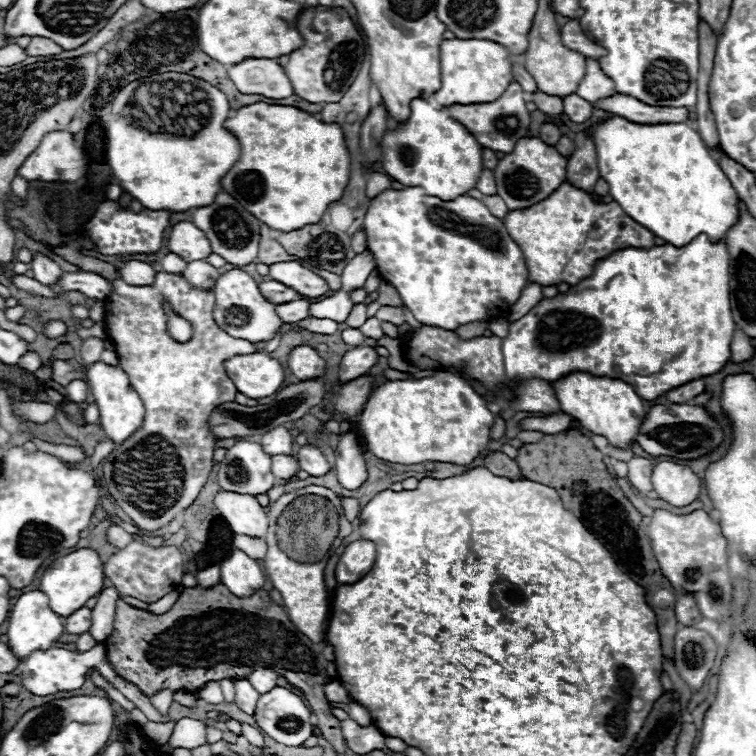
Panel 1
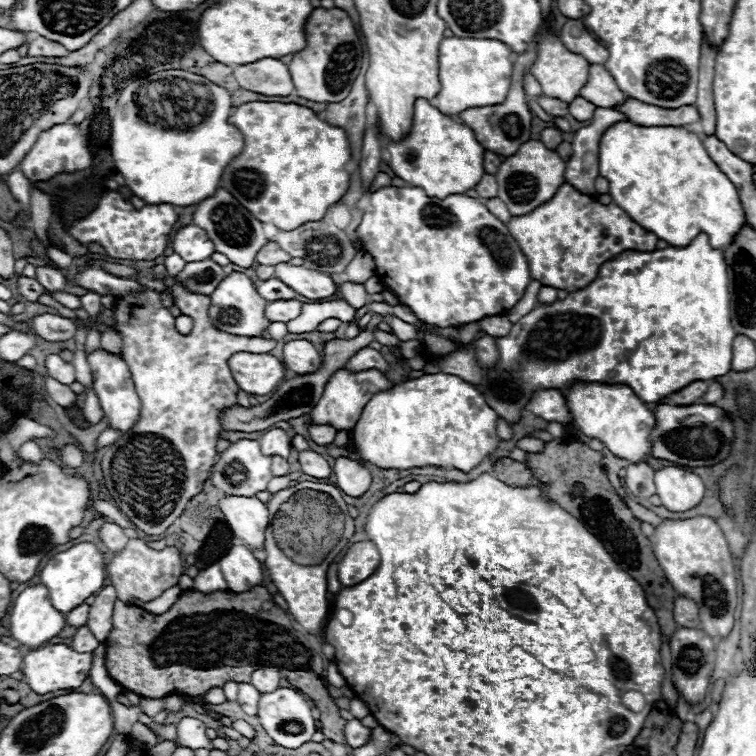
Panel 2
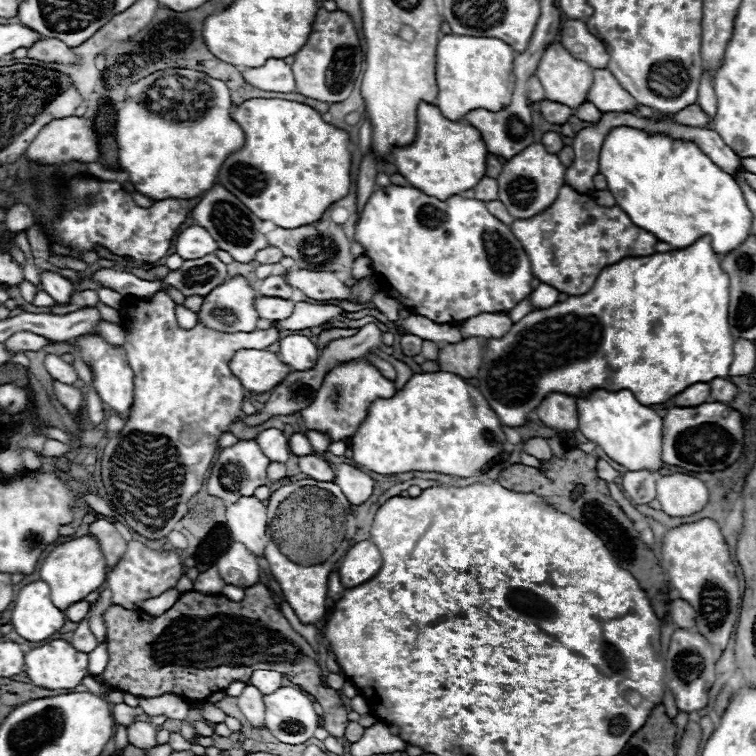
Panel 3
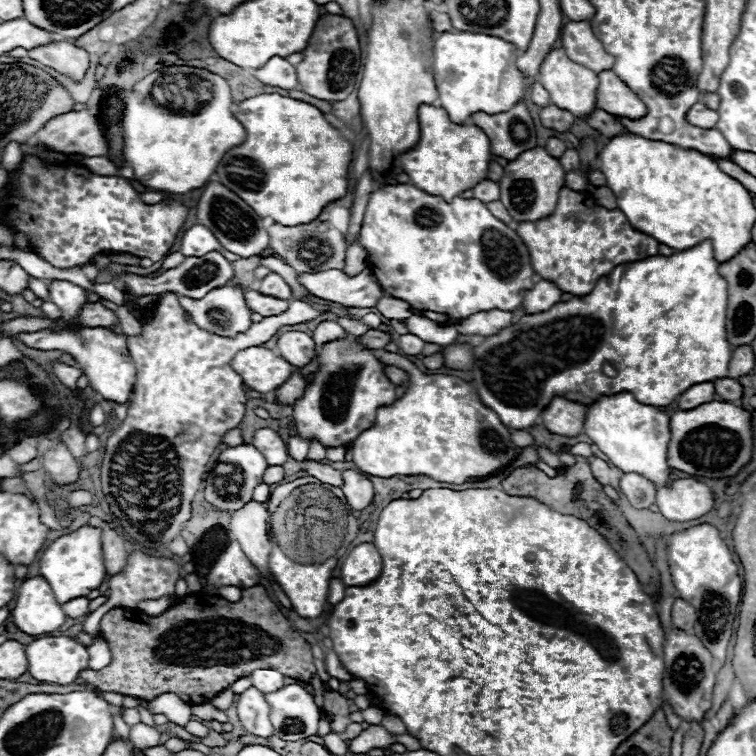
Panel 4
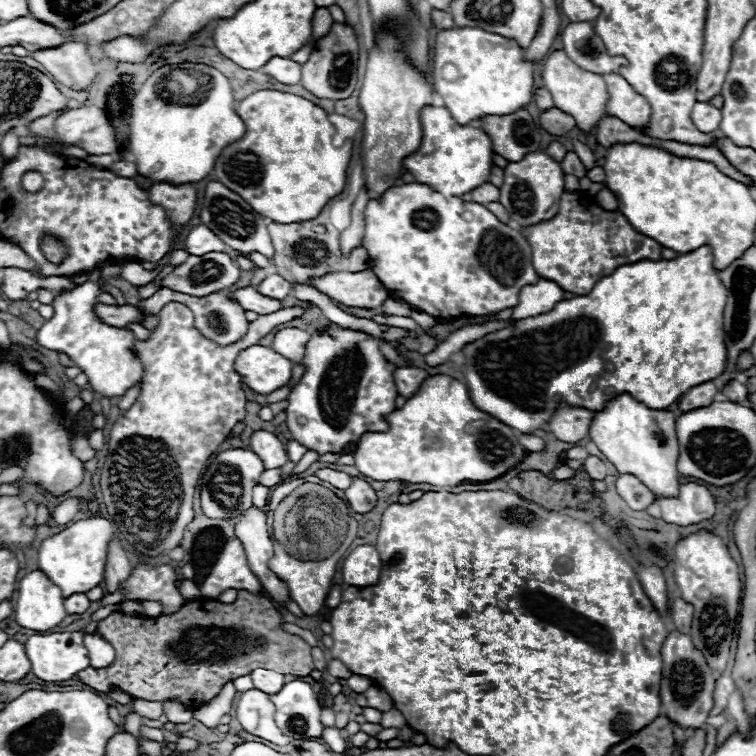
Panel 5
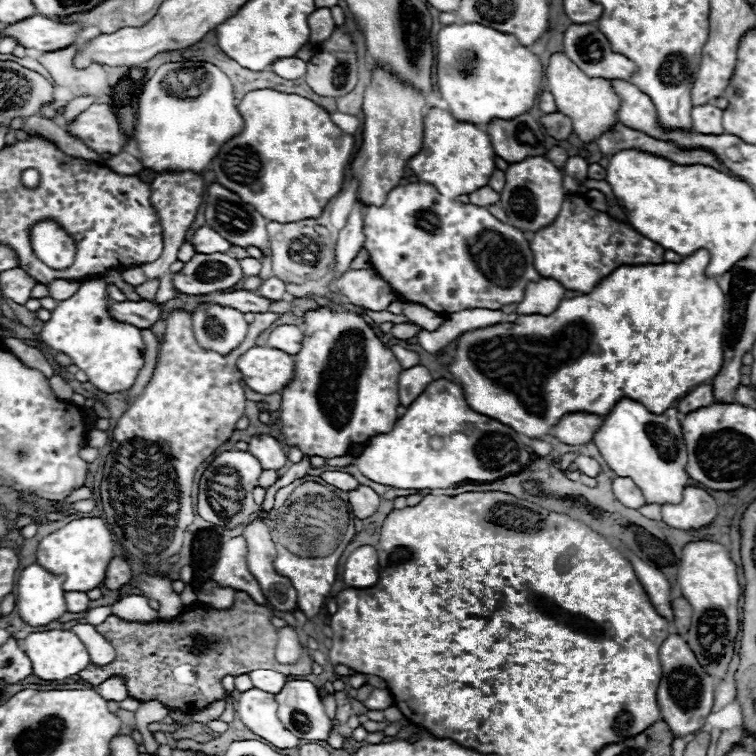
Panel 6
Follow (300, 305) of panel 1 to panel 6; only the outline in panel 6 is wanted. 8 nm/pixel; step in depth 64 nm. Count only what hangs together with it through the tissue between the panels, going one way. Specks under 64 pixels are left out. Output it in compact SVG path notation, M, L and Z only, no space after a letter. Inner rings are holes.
M236 290L236 292L220 292L220 294L212 294L210 296L212 302L224 304L224 306L234 306L236 310L242 312L266 312L270 310L270 300L258 296L256 292L248 292L248 290Z

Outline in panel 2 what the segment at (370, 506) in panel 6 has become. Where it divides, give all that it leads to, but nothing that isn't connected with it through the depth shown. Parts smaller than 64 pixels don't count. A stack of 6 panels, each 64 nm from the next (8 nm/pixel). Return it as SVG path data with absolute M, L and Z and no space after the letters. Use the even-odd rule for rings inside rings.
M346 444L344 446L348 456L340 456L336 458L334 462L334 478L336 478L336 484L350 496L360 496L368 490L370 482L372 482L372 476L368 472L368 468L362 464L362 460L358 458L352 458L354 454L354 448L352 444Z

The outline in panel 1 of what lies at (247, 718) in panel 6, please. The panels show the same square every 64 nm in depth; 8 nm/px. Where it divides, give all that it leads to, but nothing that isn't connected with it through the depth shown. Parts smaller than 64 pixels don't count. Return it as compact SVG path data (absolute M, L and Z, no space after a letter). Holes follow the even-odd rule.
M246 678L242 680L234 680L234 692L236 692L236 700L234 704L246 712L246 714L254 714L254 708L256 708L256 702L258 702L258 692L250 686L250 682Z

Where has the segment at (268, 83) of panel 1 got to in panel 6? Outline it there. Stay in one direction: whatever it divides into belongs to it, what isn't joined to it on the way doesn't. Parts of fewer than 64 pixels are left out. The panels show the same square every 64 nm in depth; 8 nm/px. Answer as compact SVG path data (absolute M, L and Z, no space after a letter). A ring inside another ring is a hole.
M278 58L276 62L272 62L268 66L270 72L278 74L284 80L296 80L302 78L306 72L306 62L298 60L298 58Z

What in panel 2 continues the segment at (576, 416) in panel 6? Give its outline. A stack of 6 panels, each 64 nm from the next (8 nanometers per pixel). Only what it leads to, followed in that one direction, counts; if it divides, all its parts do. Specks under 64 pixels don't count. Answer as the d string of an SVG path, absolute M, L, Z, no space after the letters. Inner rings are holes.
M556 388L536 390L530 396L530 402L526 404L526 410L534 412L536 416L542 416L546 422L552 422L552 420L554 422L564 422L564 424L572 422L572 416L566 408L564 396Z

